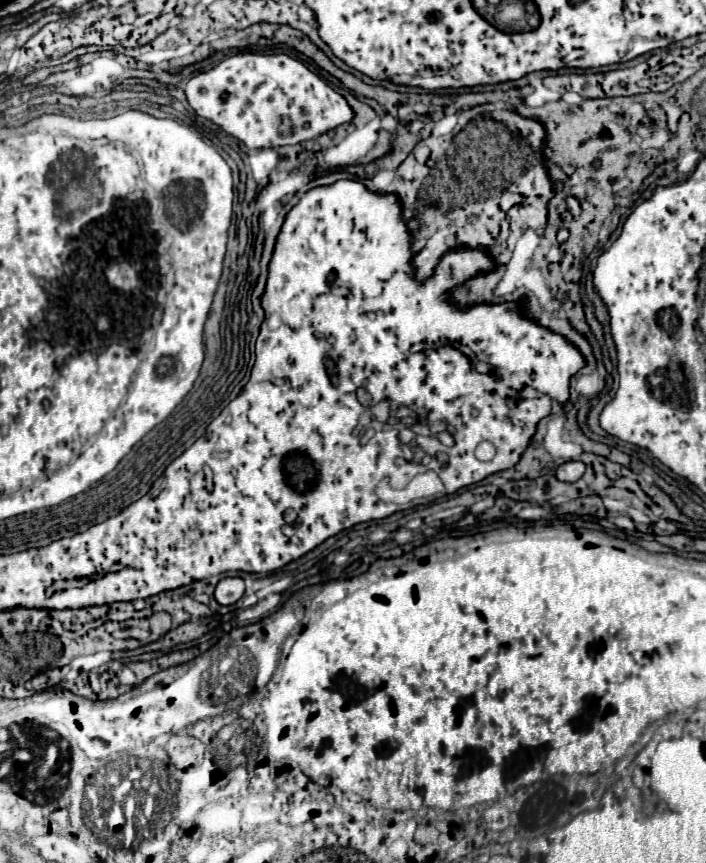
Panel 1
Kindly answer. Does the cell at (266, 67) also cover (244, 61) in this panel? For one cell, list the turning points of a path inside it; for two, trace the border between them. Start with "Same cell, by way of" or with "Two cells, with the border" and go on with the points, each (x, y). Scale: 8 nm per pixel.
Same cell, by way of (252, 57)

